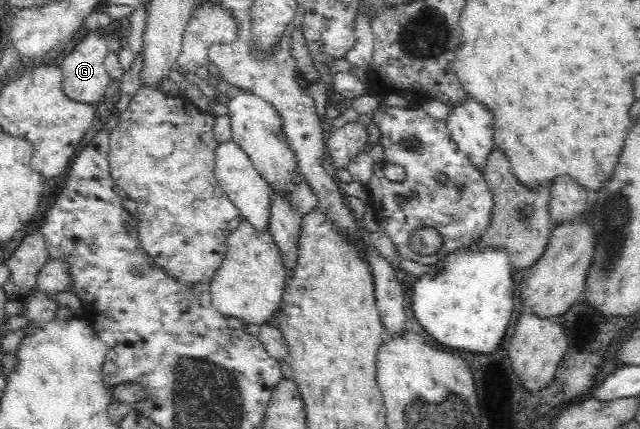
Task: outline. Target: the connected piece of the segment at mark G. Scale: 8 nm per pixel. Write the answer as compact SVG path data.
M104 31L89 32L81 43L63 59L60 67L63 73L62 89L65 95L81 103L99 104L111 83L105 68L105 59L109 55L108 43L109 38Z

